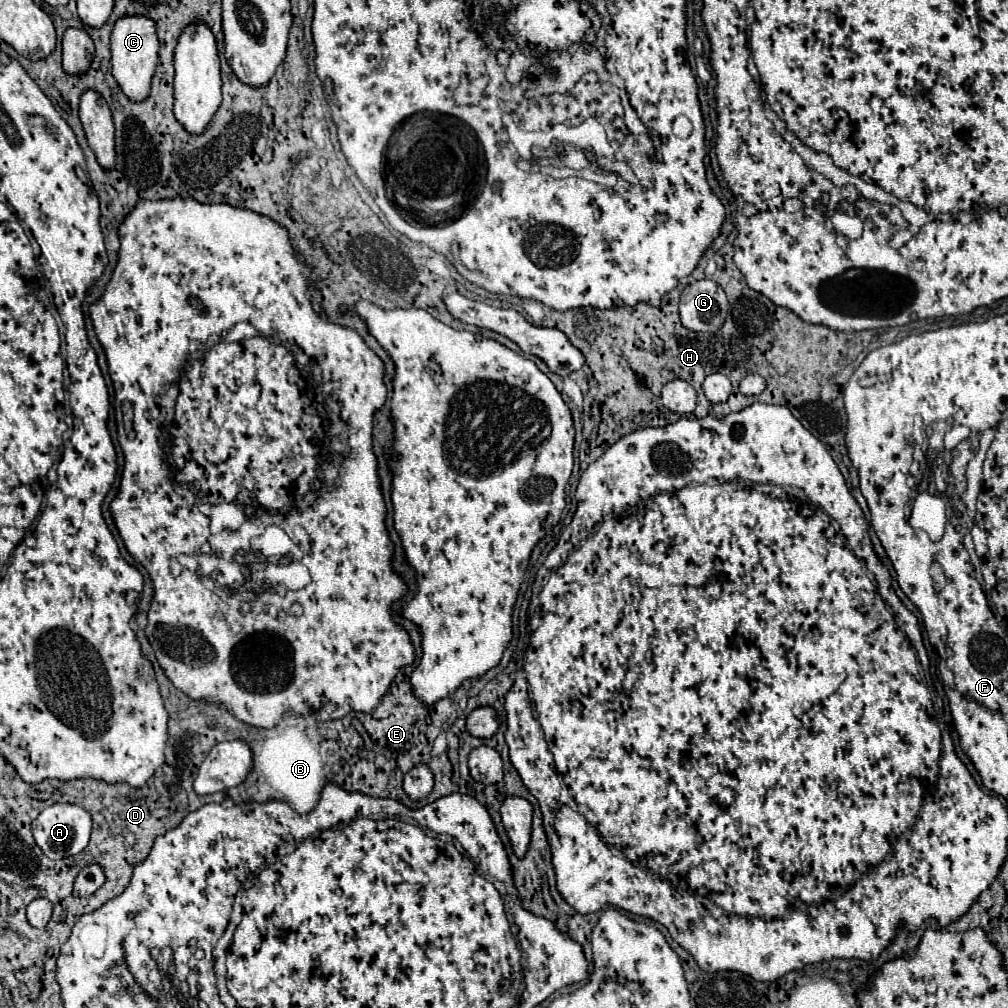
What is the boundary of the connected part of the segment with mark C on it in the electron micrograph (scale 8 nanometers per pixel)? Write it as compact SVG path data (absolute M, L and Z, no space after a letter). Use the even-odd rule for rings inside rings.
M121 16L111 30L111 54L113 54L111 58L113 76L119 82L121 90L133 102L145 100L149 96L151 76L159 60L159 38L155 20L149 16Z

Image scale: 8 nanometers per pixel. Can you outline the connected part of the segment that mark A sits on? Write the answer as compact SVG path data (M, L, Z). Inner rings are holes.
M53 804L33 822L33 836L47 858L61 860L89 844L91 824L91 814L83 806Z

